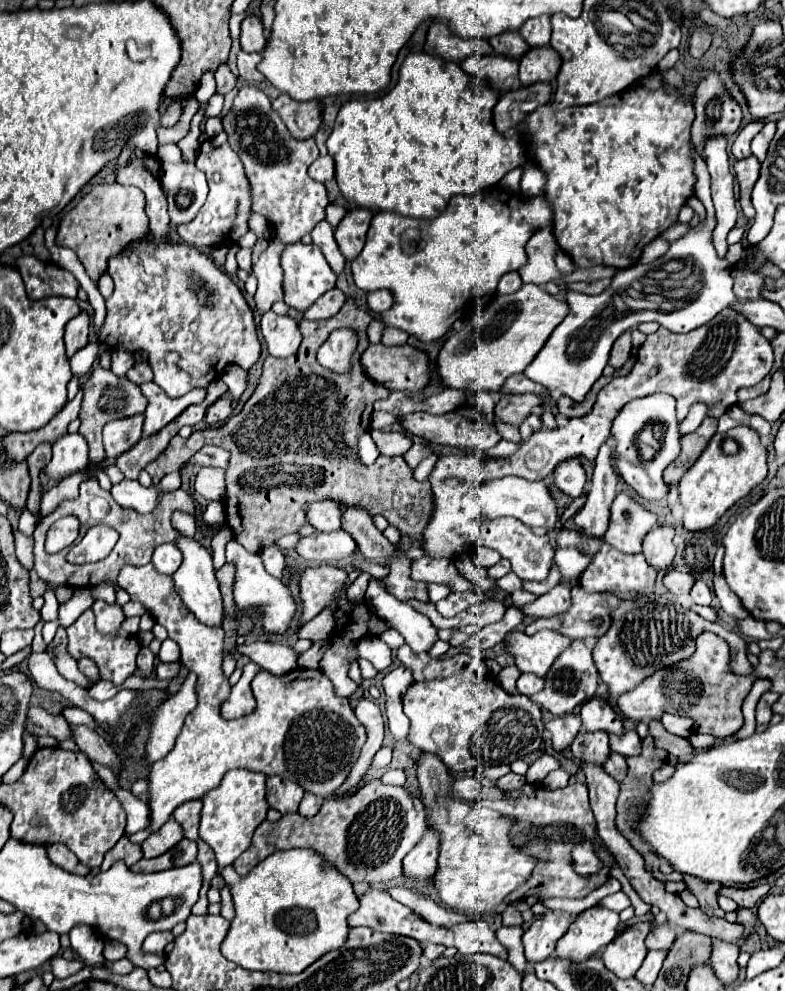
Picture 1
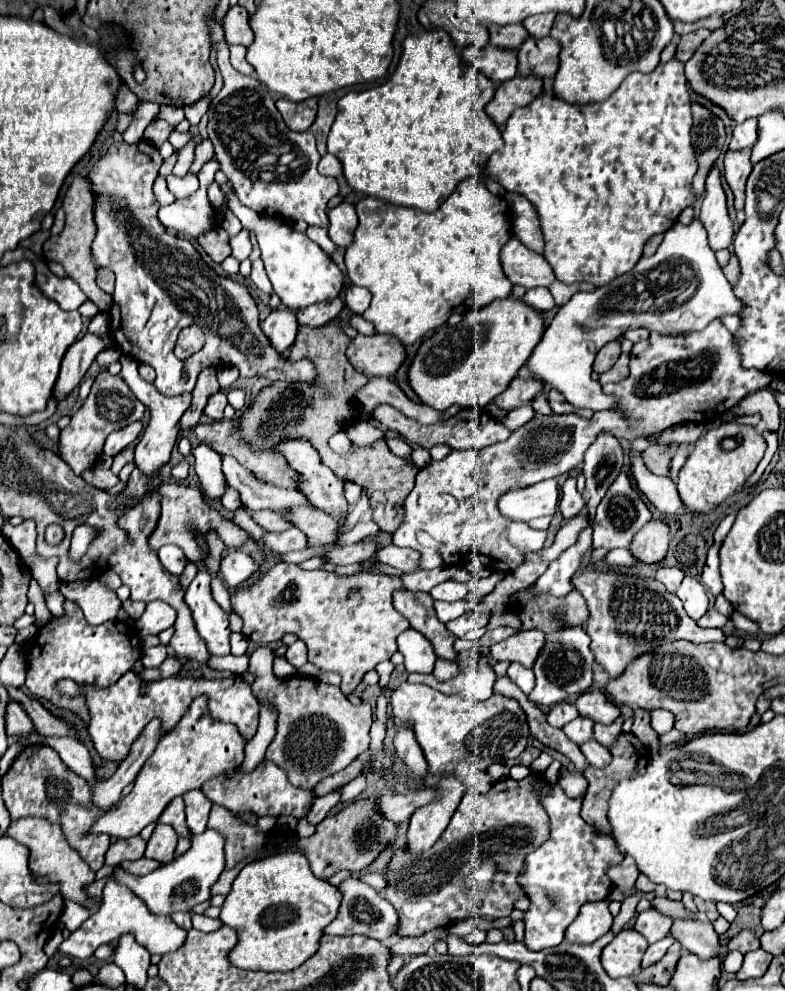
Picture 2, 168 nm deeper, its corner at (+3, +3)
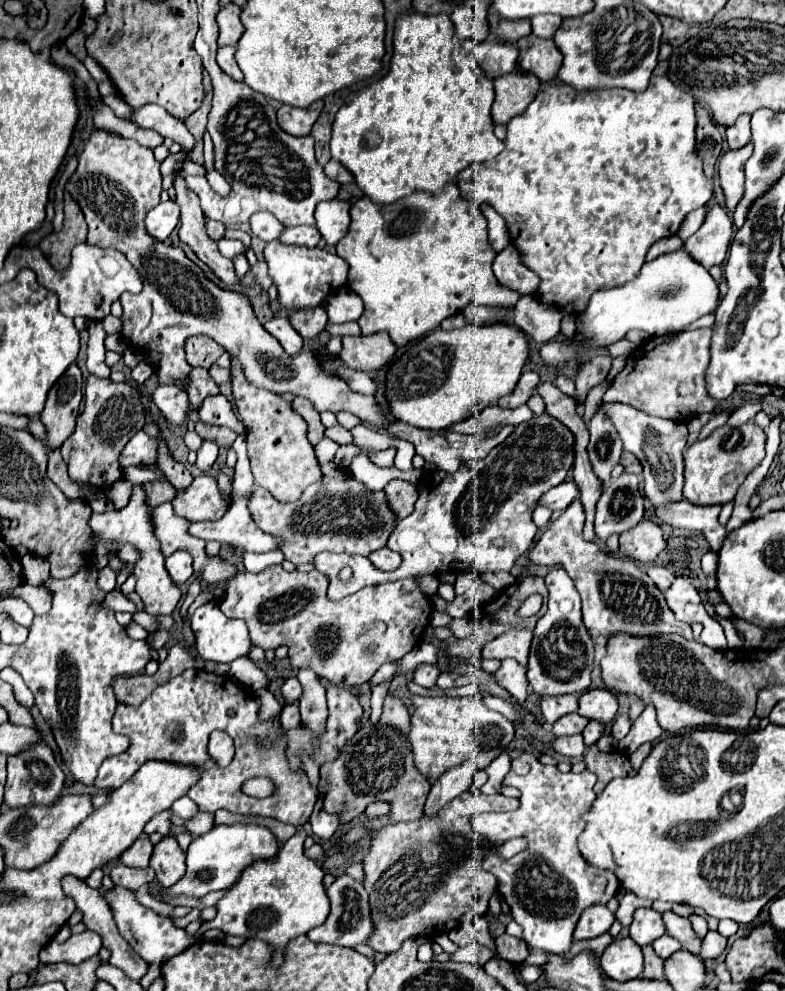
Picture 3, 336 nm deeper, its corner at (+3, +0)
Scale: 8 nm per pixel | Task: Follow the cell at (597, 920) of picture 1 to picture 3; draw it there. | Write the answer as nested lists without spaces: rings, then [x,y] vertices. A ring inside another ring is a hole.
[[[589,906],[577,922],[577,928],[573,932],[573,940],[597,938],[597,936],[609,932],[613,920],[615,920],[615,916],[607,910],[607,906]]]

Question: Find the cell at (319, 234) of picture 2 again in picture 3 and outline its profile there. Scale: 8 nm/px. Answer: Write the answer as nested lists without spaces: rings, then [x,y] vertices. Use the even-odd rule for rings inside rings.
[[[293,226],[293,228],[285,228],[285,232],[279,236],[281,242],[285,244],[297,244],[297,246],[307,246],[307,248],[315,248],[321,240],[321,234],[315,226]]]

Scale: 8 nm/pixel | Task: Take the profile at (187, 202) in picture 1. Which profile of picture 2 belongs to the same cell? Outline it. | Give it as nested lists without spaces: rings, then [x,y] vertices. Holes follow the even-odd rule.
[[[167,175],[167,187],[177,199],[181,199],[181,197],[187,197],[199,189],[199,179],[195,175],[185,175],[185,177]]]

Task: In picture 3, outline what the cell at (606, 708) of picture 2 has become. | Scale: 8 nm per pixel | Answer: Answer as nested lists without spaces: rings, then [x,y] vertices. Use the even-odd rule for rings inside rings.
[[[587,690],[579,698],[579,714],[589,720],[599,720],[603,724],[613,722],[617,708],[617,696],[609,690]]]

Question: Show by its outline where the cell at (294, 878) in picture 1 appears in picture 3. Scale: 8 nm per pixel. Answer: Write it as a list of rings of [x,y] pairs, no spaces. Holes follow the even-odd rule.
[[[299,828],[279,850],[277,860],[258,860],[243,870],[239,882],[217,902],[217,916],[205,924],[205,928],[219,928],[225,934],[259,938],[273,948],[269,966],[283,966],[285,946],[297,938],[321,926],[329,916],[329,898],[325,894],[321,866],[303,854],[303,842],[307,832]]]

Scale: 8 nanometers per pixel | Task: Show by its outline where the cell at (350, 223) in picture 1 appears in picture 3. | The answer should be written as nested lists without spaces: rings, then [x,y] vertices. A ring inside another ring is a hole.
[[[327,200],[321,202],[315,210],[315,220],[317,220],[317,228],[323,236],[323,240],[329,246],[335,246],[349,230],[351,218],[349,218],[349,202],[343,200]]]

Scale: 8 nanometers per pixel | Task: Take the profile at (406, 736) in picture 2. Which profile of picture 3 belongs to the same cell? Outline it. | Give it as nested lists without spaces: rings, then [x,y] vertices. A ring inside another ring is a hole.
[[[387,696],[385,698],[385,706],[383,706],[383,716],[381,716],[381,722],[385,726],[391,726],[391,728],[397,728],[405,738],[411,730],[411,722],[409,722],[409,712],[405,708],[405,704],[393,696]]]

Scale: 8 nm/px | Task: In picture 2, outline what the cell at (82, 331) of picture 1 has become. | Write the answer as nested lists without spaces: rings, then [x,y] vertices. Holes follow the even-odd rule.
[[[85,335],[83,339],[73,343],[73,347],[63,357],[61,371],[59,371],[57,383],[53,387],[53,397],[57,401],[63,401],[81,383],[83,375],[87,373],[87,369],[95,361],[95,357],[111,345],[113,345],[111,335],[103,335],[103,337]]]

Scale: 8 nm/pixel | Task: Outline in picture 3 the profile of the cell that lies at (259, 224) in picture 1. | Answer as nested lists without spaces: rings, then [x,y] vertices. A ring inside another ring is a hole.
[[[205,131],[203,135],[204,141],[204,166],[207,170],[210,170],[214,167],[214,150],[213,143],[209,133]]]

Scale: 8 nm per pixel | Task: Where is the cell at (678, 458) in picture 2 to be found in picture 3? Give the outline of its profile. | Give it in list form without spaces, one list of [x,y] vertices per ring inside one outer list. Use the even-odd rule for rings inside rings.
[[[703,413],[697,415],[693,418],[688,424],[688,439],[687,445],[690,446],[691,444],[695,443],[698,440],[698,436],[700,433],[701,428],[714,416],[714,413]]]

